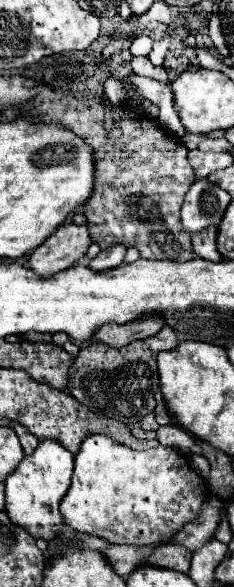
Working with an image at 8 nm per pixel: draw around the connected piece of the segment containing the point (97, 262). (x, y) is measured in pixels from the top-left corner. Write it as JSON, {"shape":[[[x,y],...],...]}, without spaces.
{"shape":[[[111,247],[109,251],[101,251],[91,263],[89,267],[93,271],[107,271],[107,269],[115,269],[123,263],[123,257],[125,257],[125,247]]]}

